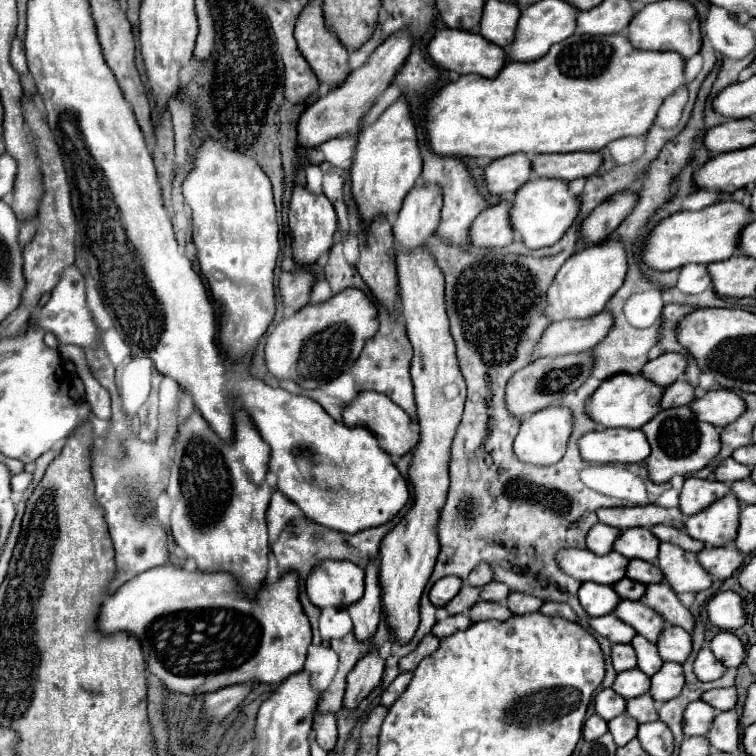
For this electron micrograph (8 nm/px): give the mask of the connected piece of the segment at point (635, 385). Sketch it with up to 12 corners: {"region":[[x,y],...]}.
{"region":[[616,374],[586,414],[604,428],[640,428],[660,412],[664,388]]}

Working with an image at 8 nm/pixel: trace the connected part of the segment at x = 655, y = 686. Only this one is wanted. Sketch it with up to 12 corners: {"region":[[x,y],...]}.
{"region":[[664,662],[650,678],[650,696],[672,700],[684,686],[682,666]]}

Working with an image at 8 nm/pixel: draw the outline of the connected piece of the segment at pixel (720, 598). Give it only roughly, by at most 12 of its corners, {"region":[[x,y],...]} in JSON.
{"region":[[736,592],[708,600],[708,620],[720,630],[746,622],[744,602]]}

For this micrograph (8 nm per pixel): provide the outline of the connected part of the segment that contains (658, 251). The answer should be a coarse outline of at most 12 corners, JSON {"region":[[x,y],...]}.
{"region":[[740,202],[676,212],[646,236],[642,260],[668,272],[736,254]]}

